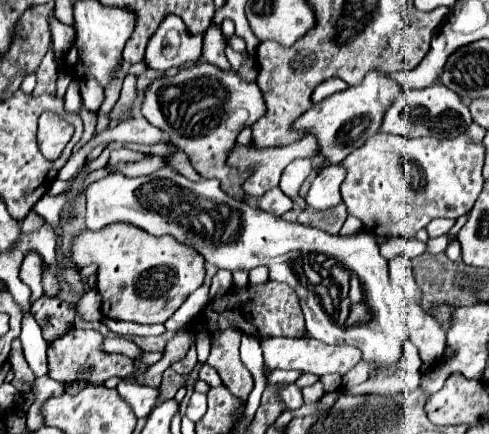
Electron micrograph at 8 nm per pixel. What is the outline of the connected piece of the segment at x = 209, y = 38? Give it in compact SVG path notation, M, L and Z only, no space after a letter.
M209 26L207 32L205 32L205 40L203 40L203 58L209 64L215 64L217 68L223 68L225 72L229 72L233 68L227 62L227 58L223 54L223 48L225 48L225 38L221 34L221 28L219 26Z

